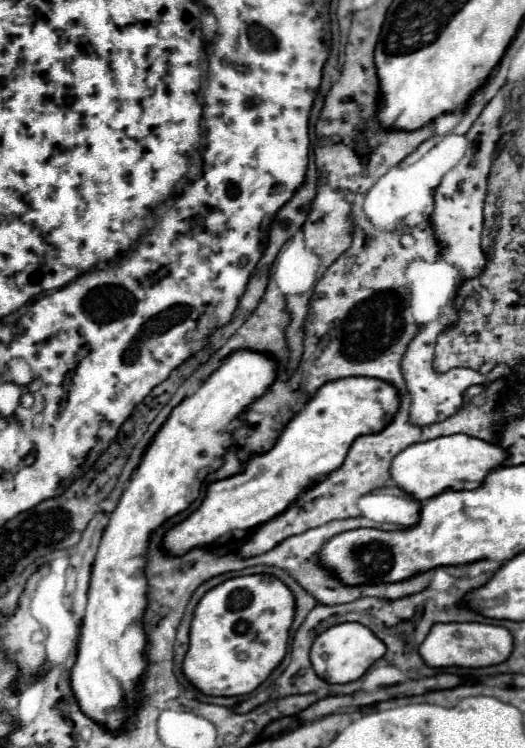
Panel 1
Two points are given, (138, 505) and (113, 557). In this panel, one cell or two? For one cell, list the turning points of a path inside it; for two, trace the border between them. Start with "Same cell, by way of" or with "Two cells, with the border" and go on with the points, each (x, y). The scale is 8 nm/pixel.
Same cell, by way of (121, 530)

